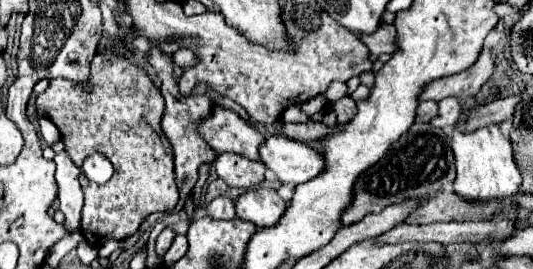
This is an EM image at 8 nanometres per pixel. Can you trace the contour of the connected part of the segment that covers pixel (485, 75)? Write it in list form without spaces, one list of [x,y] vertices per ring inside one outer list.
[[[482,50],[480,58],[468,70],[428,82],[422,88],[418,100],[420,102],[424,102],[424,100],[440,102],[442,98],[448,98],[448,96],[464,98],[464,100],[472,98],[482,88],[482,84],[492,76],[492,72],[494,72],[494,58],[492,58],[490,50]]]

